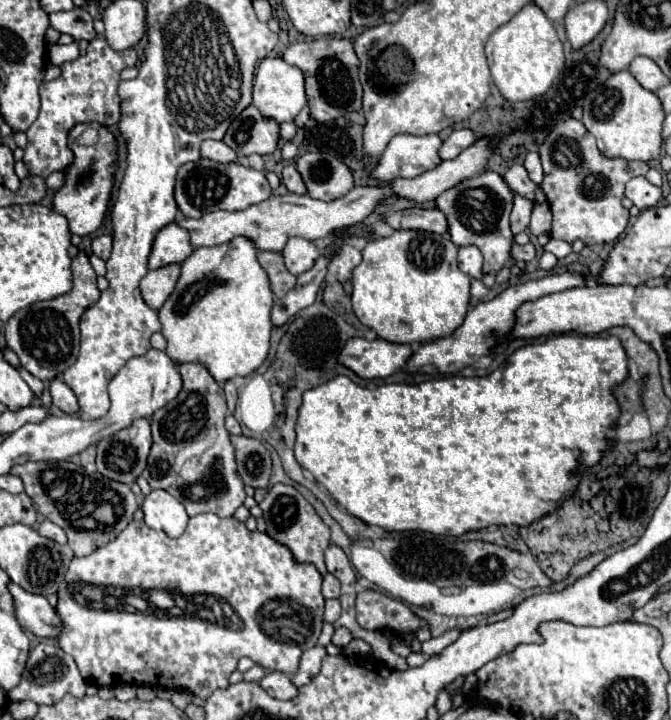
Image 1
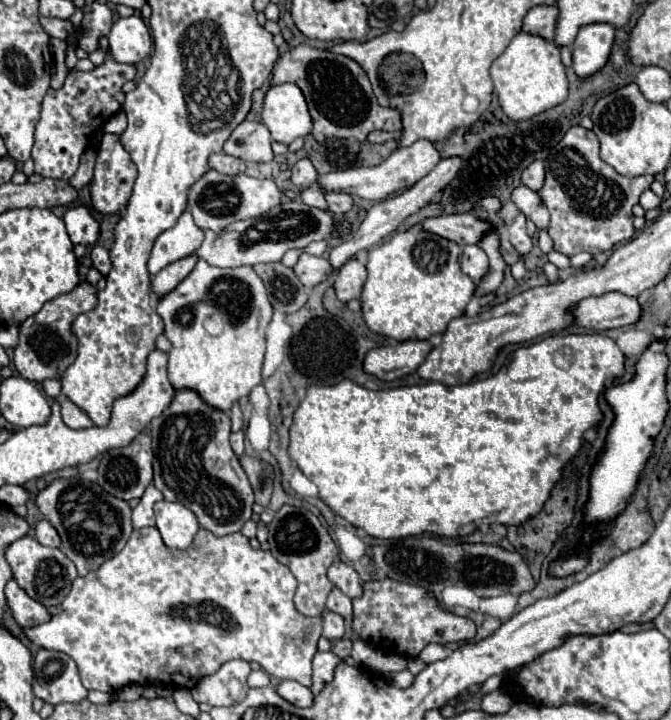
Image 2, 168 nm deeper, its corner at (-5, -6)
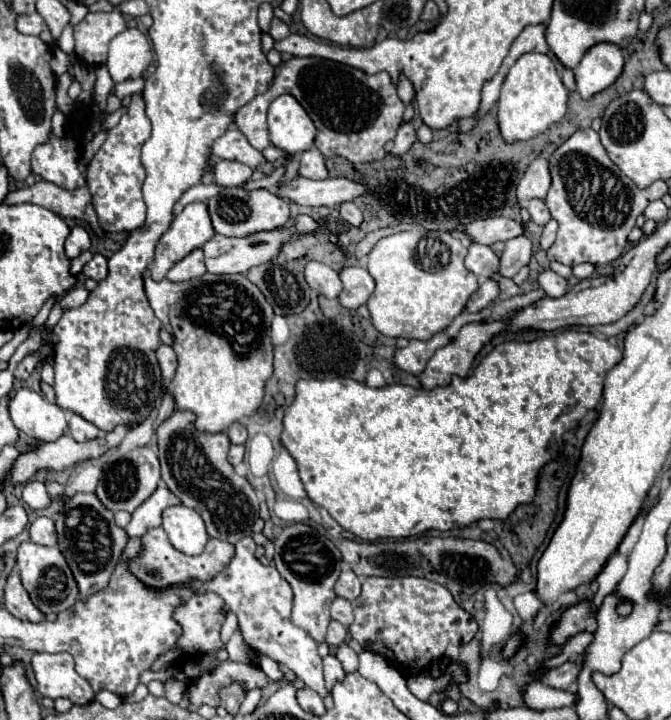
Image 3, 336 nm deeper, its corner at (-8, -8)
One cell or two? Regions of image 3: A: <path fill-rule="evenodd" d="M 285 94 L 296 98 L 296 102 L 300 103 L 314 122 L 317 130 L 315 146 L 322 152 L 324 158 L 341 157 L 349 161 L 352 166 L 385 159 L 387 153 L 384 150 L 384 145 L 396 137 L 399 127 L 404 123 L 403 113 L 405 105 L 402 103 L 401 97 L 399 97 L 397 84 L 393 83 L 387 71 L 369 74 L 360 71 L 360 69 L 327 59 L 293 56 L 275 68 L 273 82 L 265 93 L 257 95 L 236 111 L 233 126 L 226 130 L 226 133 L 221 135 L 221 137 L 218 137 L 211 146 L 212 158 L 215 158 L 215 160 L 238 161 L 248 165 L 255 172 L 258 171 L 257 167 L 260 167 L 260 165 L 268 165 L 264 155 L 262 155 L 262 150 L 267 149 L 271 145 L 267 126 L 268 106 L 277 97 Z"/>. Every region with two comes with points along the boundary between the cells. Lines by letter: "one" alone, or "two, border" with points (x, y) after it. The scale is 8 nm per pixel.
A: two, border (233, 126), (246, 139), (261, 152)

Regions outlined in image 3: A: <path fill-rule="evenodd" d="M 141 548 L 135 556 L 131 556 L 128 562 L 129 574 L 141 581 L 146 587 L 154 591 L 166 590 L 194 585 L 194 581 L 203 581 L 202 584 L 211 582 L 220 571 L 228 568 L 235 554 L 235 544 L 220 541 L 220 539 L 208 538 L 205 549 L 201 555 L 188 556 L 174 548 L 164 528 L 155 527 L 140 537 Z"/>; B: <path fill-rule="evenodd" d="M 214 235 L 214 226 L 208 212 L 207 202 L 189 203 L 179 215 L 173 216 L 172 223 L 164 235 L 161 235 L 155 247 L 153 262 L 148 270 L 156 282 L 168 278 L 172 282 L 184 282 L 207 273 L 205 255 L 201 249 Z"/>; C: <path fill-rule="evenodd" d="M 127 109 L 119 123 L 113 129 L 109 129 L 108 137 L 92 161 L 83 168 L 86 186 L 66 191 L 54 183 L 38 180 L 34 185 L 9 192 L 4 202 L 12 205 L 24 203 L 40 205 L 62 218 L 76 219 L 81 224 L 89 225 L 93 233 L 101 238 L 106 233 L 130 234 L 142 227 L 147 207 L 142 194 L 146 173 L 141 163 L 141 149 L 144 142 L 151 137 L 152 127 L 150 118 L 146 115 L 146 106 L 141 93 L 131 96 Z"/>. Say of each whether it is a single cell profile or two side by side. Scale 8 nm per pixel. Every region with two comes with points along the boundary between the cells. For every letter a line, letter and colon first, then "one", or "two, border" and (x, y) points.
A: one
B: two, border (200, 248), (194, 248), (188, 252), (165, 275), (166, 277)
C: two, border (86, 185), (98, 223), (106, 232)

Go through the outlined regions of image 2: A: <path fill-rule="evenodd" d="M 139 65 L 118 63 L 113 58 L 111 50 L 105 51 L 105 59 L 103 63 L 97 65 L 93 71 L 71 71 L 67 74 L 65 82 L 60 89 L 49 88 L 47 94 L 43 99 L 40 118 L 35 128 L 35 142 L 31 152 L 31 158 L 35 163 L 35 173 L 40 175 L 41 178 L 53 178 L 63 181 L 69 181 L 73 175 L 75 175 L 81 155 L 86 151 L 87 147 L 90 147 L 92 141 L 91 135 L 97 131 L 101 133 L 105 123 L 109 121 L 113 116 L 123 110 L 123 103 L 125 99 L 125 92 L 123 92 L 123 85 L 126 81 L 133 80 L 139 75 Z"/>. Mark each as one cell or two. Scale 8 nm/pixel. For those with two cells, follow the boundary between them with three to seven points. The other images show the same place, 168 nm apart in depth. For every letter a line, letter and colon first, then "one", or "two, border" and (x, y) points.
A: one

